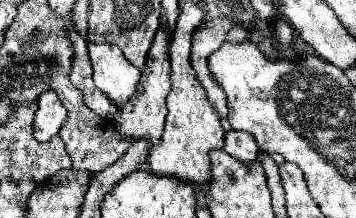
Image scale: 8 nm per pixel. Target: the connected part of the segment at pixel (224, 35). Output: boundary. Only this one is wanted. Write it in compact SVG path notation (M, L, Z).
M226 16L206 20L194 34L192 66L198 74L198 82L204 86L212 106L216 106L216 110L222 118L228 116L226 94L222 92L218 82L214 82L214 76L208 70L208 56L212 52L216 52L224 42L246 42L248 38L250 38L250 28L242 22L236 22Z

